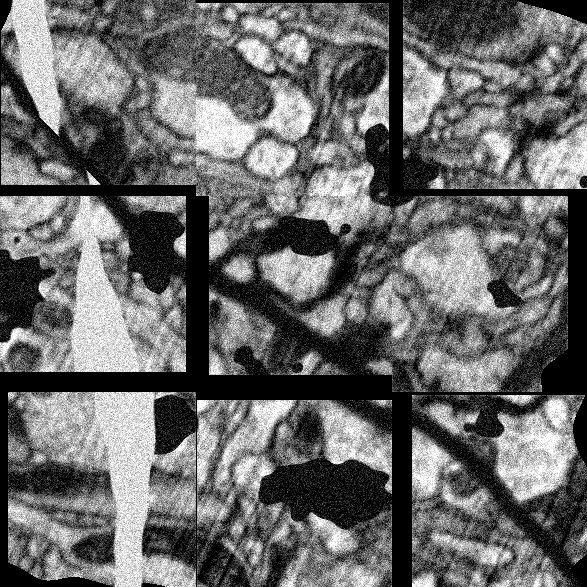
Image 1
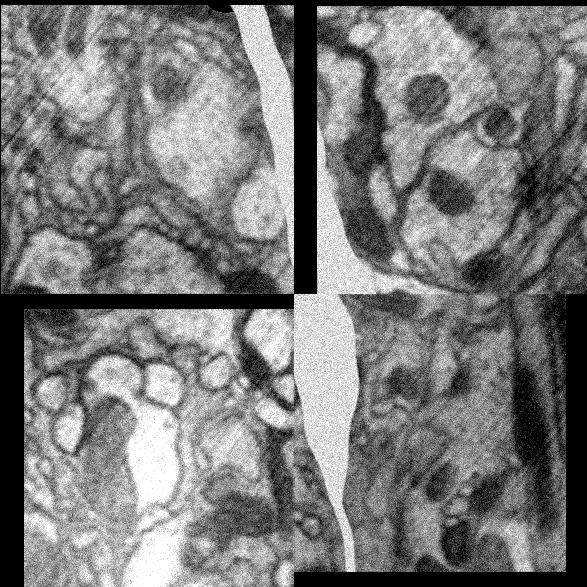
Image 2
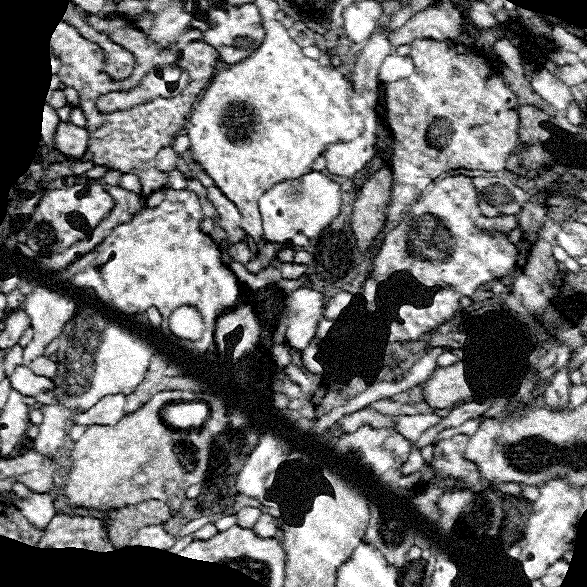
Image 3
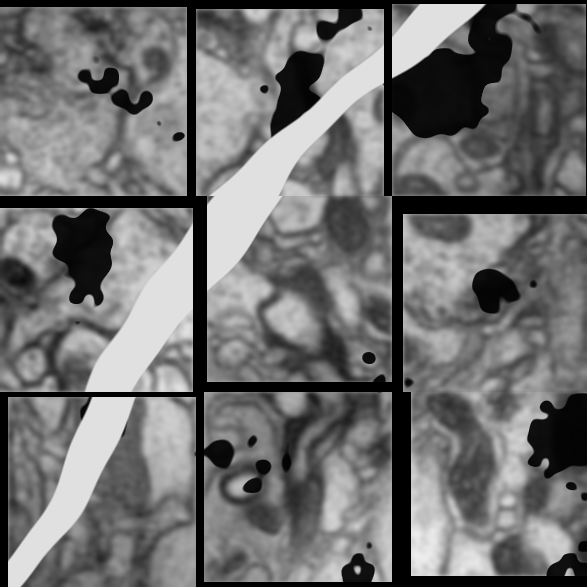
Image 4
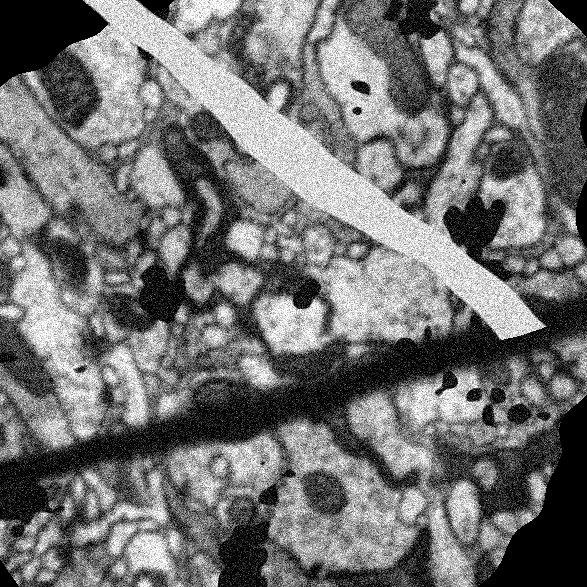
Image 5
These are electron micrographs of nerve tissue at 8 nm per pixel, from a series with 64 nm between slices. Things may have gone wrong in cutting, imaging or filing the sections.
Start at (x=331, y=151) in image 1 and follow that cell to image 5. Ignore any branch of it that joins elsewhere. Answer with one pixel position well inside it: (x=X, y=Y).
(x=410, y=193)

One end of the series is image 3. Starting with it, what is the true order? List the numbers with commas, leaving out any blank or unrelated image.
3, 4, 5, 2, 1

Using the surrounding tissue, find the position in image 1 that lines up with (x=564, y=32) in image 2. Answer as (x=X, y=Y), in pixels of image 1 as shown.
(x=533, y=565)

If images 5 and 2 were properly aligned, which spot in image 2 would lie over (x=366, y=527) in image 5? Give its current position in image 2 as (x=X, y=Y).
(x=417, y=48)

